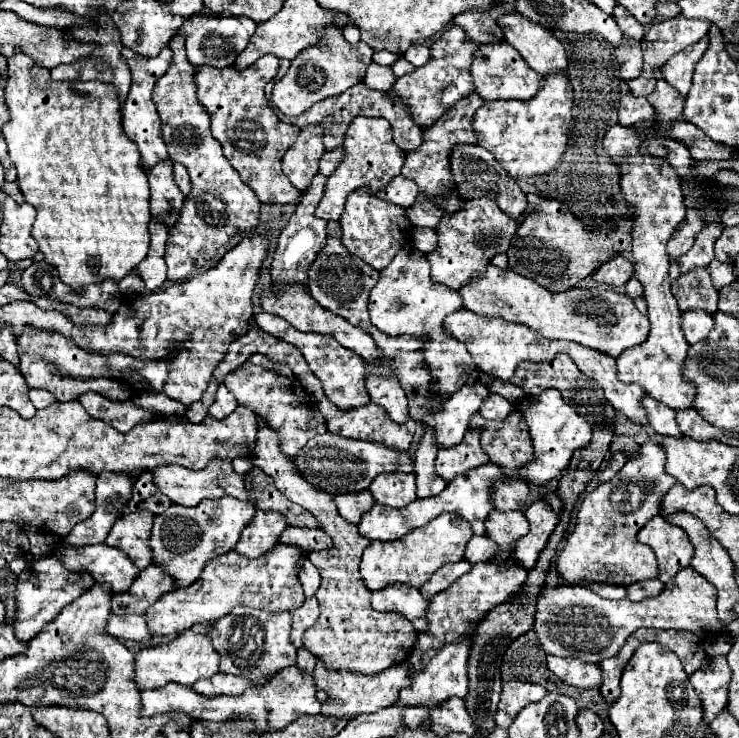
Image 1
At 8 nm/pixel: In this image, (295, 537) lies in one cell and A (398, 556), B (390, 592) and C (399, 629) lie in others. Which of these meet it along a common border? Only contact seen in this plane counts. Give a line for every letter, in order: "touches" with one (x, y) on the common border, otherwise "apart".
A: apart
B: apart
C: touches (326, 548)

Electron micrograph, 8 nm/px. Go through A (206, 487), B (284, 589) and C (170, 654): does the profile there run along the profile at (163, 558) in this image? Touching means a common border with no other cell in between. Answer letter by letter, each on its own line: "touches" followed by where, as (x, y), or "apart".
A: touches (211, 499)
B: touches (202, 569)
C: apart

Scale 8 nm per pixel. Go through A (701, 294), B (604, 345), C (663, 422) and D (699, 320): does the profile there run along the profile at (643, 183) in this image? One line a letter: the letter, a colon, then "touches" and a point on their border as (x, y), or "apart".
A: touches (674, 298)
B: touches (639, 343)
C: touches (661, 402)
D: touches (681, 330)

